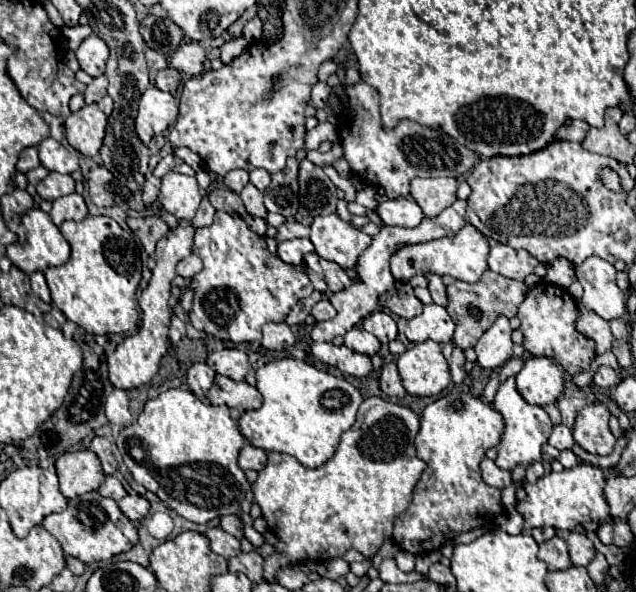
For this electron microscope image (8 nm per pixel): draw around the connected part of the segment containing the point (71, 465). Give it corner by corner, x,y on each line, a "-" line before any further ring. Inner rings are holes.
91,450
67,452
57,458
57,476
61,484
61,494
65,498
75,498
93,492
101,486
105,474
99,466
99,458

